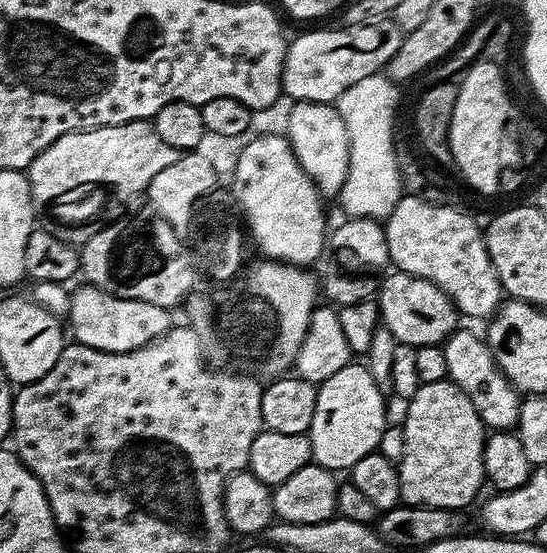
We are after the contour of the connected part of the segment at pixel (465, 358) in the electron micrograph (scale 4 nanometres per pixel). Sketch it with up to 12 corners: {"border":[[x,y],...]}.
{"border":[[459,329],[441,346],[450,382],[483,427],[513,432],[520,392],[485,338]]}

